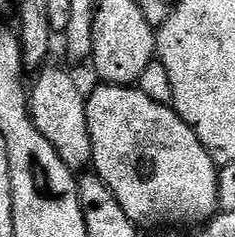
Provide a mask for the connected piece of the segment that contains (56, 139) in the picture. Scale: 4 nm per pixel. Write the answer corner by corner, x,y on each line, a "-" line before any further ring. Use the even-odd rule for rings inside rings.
45,65
35,75
36,83
31,83
32,122
38,128
38,132
42,132
42,136
46,136
46,140
50,140
54,152
58,152
58,156
62,156
62,164
69,166
73,172
84,172
91,167
92,153
94,152
94,144
90,140
90,124
88,123
88,99
85,91
80,91
79,84
66,71
59,70
58,67
52,65

